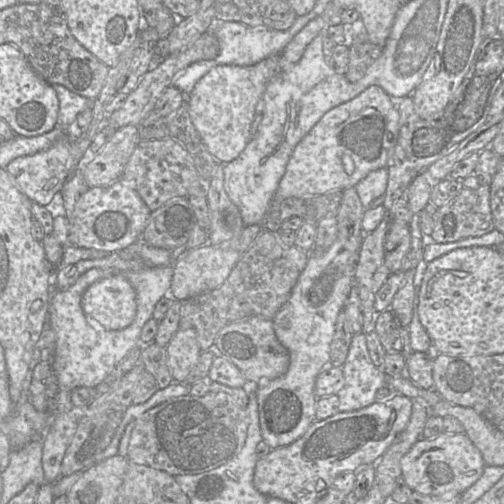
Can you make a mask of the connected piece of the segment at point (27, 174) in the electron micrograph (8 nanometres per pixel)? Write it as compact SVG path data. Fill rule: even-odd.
M70 135L60 139L49 148L32 155L20 156L13 159L5 168L17 189L32 202L41 206L47 205L53 196L61 191L68 177L67 161L70 156Z

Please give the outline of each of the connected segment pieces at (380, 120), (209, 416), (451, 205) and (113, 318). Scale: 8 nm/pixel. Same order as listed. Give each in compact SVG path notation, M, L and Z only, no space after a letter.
M377 85L330 109L294 148L273 200L342 191L355 187L371 171L387 168L397 142L399 117L394 99Z
M224 392L174 397L134 421L126 458L171 476L203 473L238 455L245 444L248 425L246 408L239 408Z
M480 185L477 189L463 188L448 203L439 207L432 216L435 243L452 243L458 240L483 236L495 229L490 206L490 186Z
M116 274L92 283L82 294L81 307L106 330L122 330L136 316L136 292L122 274Z

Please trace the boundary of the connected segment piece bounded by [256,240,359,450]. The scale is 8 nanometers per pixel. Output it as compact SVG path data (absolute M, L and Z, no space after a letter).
M339 240L322 253L311 253L288 301L272 319L275 335L290 357L284 375L256 389L262 441L272 450L293 443L316 421L316 378L329 366L336 320L354 285L358 260L359 252L348 251Z

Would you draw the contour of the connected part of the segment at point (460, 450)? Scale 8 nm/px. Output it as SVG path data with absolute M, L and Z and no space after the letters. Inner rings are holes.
M441 433L431 439L421 438L413 445L401 459L401 476L414 492L434 497L454 497L471 487L482 476L485 467L481 452L465 433Z

